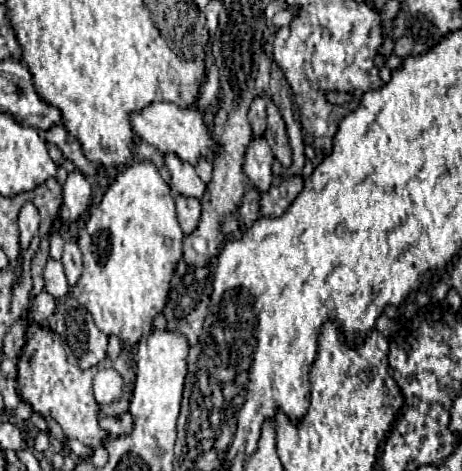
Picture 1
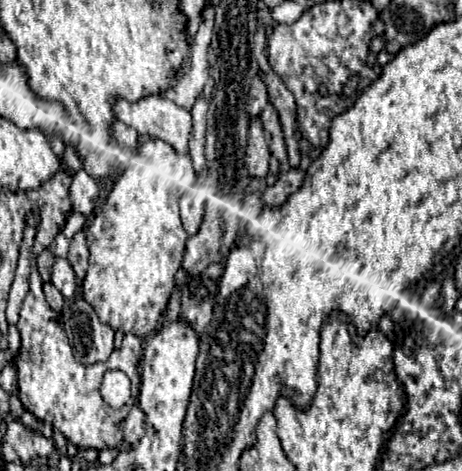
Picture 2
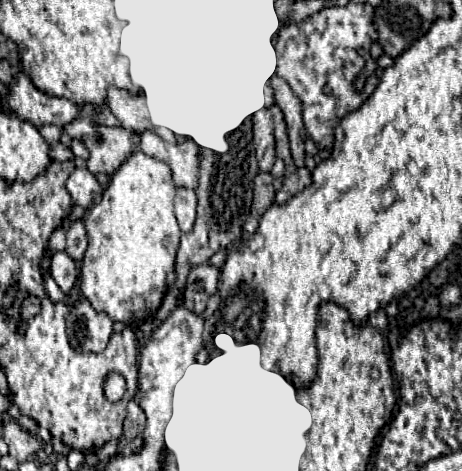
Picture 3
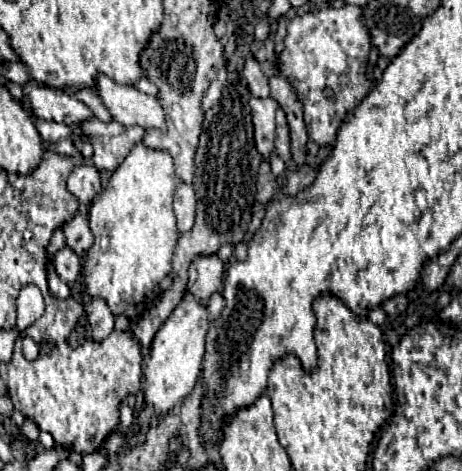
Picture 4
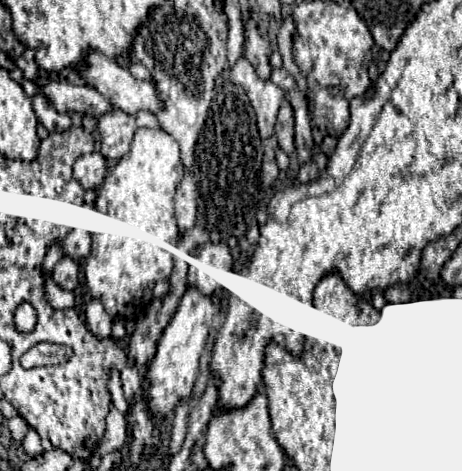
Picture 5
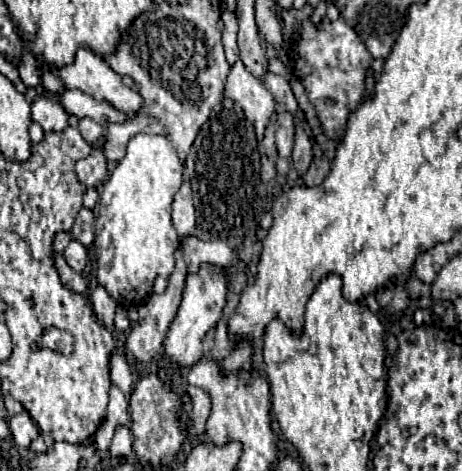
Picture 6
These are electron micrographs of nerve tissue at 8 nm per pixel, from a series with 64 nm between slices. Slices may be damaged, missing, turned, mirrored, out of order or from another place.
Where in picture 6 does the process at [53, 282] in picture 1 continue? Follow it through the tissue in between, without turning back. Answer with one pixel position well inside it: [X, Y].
[75, 254]

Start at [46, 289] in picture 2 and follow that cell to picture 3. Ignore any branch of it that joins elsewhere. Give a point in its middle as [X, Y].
[54, 293]

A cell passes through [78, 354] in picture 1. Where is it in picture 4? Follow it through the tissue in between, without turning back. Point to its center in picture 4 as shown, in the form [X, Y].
[99, 322]

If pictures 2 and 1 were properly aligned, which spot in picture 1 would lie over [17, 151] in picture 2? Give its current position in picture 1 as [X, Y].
[13, 148]

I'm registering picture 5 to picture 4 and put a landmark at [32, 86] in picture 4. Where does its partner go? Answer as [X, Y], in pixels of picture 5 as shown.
[35, 78]

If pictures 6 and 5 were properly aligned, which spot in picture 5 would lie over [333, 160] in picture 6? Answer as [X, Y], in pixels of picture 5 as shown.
[336, 153]

